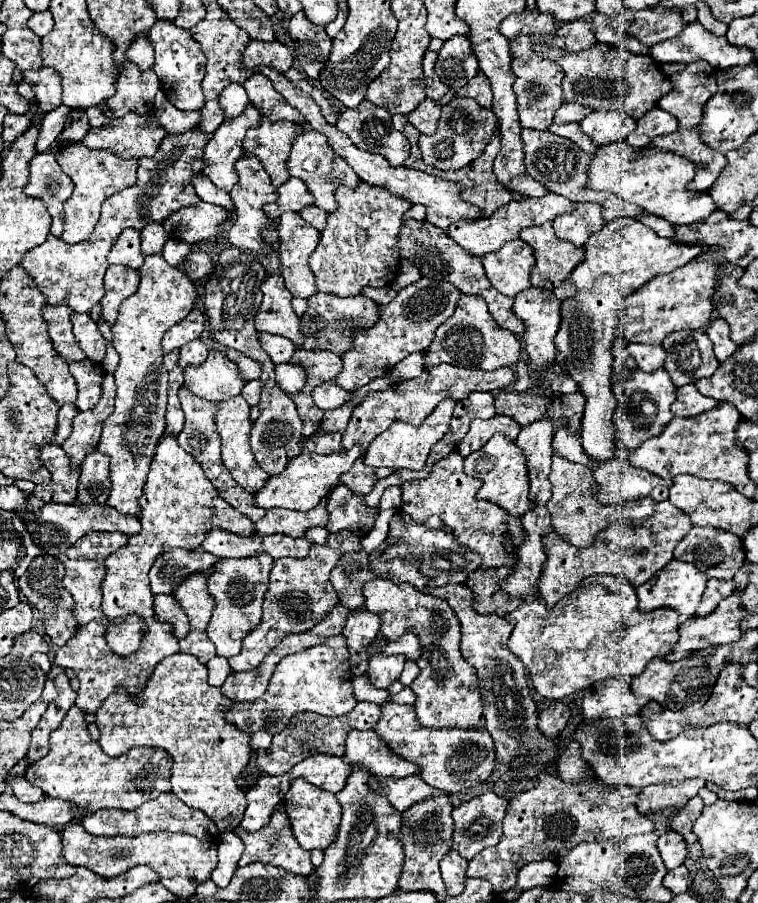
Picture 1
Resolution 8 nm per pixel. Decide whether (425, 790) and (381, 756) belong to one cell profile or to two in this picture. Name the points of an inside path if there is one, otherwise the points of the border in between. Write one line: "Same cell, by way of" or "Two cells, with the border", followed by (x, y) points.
Two cells, with the border (373, 775), (381, 777), (393, 776), (396, 778), (405, 778), (406, 776), (413, 776), (414, 774), (419, 775)

